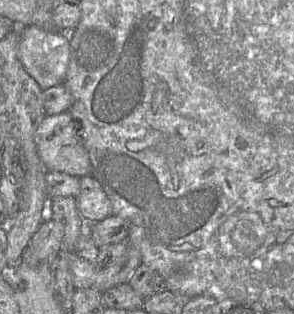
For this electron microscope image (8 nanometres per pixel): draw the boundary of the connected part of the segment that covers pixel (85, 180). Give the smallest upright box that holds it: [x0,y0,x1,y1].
[76,176,112,222]

